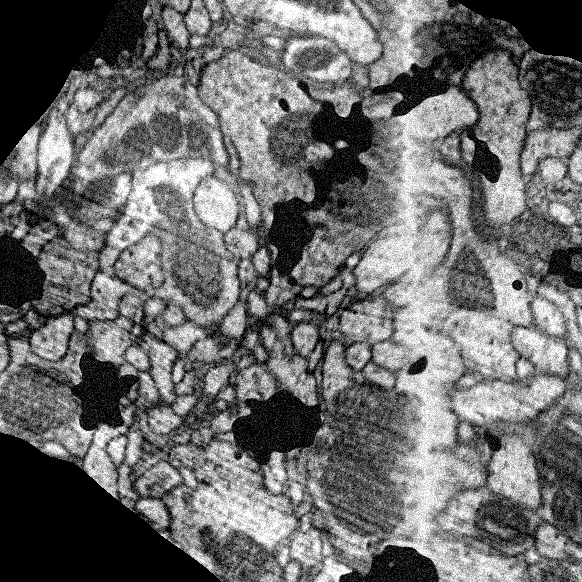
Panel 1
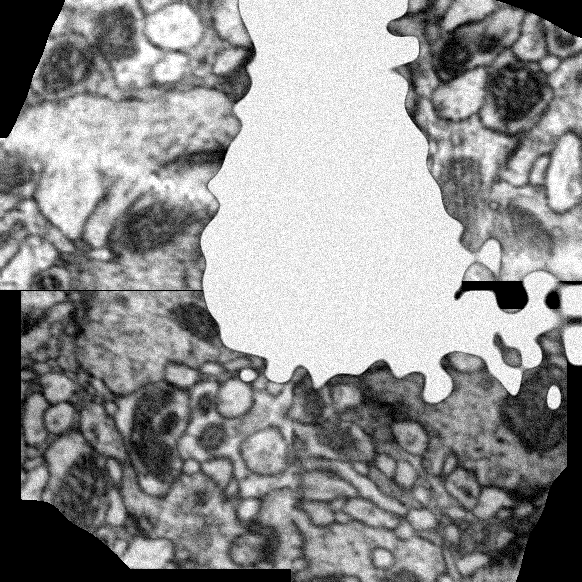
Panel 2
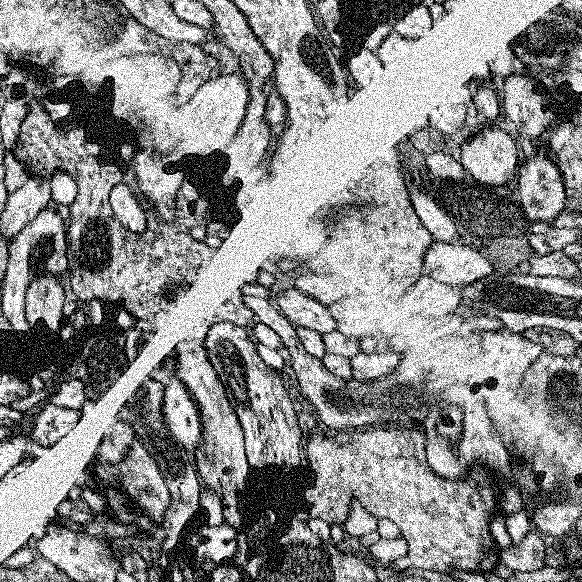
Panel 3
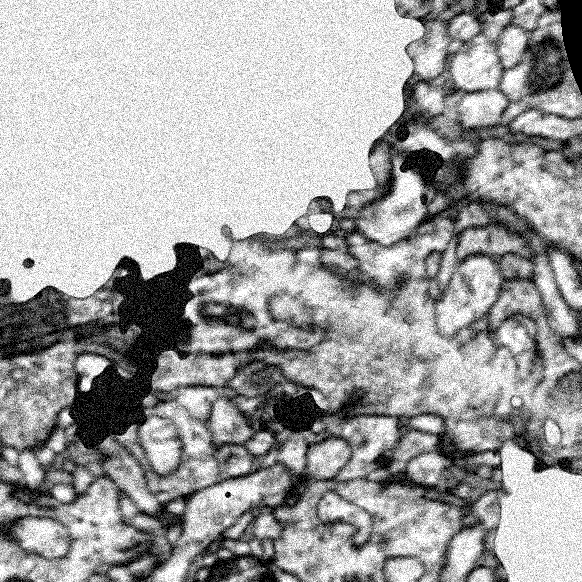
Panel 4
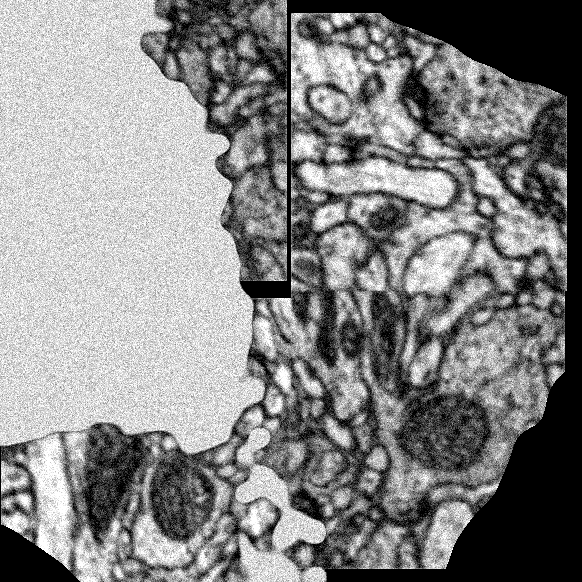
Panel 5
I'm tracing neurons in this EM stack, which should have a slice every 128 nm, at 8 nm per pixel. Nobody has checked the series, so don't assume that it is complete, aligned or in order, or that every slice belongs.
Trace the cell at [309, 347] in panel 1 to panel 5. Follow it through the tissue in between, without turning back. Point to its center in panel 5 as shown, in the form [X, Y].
[283, 376]

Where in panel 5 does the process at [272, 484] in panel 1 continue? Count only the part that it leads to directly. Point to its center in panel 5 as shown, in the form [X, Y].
[368, 485]

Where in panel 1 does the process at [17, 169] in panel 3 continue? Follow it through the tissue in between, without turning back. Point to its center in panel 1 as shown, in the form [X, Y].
[172, 118]

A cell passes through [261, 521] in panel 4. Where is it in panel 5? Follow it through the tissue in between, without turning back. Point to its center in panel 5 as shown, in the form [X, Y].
[429, 147]

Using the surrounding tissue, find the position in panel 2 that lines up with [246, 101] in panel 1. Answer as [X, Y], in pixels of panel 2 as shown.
[133, 342]

